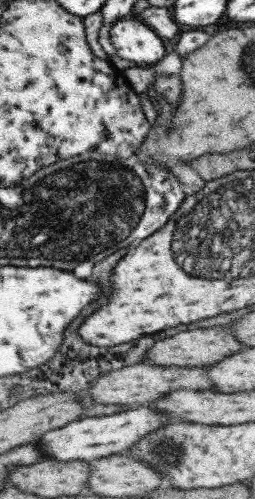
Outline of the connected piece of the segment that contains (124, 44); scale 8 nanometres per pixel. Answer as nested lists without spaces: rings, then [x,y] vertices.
[[[131,16],[109,26],[109,39],[120,59],[136,65],[156,63],[164,56],[164,42],[149,26]]]

